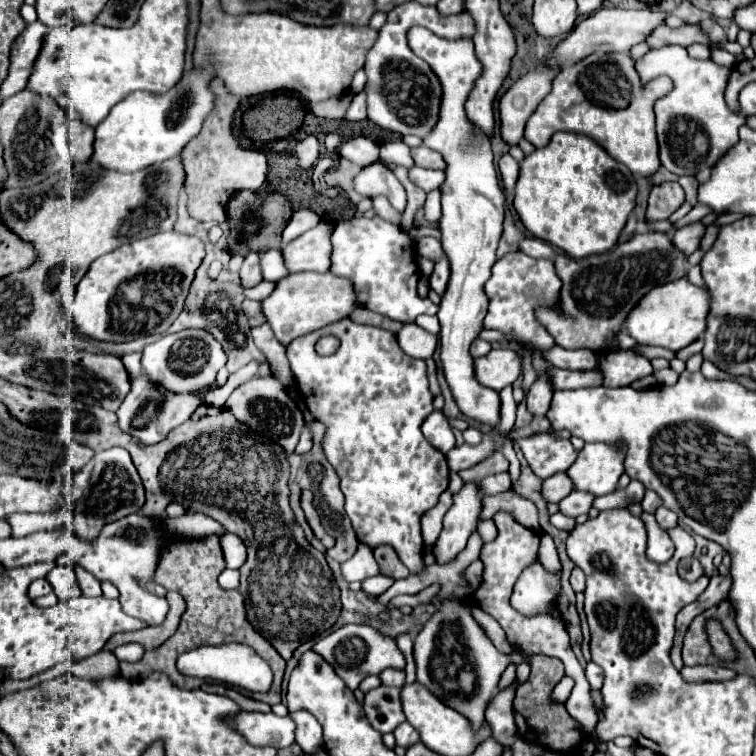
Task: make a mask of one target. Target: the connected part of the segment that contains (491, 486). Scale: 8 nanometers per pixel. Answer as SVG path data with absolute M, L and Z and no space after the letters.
M500 472L500 474L494 474L494 476L486 476L486 478L480 482L482 494L508 492L510 486L512 486L512 480L510 480L510 474L508 474L508 472Z

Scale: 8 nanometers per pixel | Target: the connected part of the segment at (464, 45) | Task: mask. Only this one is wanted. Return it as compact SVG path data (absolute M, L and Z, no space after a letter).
M415 26L408 31L408 44L414 50L416 56L420 56L424 62L430 64L432 72L438 76L440 84L442 84L442 100L440 100L440 116L438 116L438 124L434 126L434 130L424 138L424 144L436 152L442 154L442 158L446 160L446 180L442 182L440 194L442 194L442 218L440 218L440 232L442 232L442 248L450 260L450 282L448 288L442 296L440 302L440 312L438 312L438 320L440 320L440 360L442 360L442 370L446 376L446 382L452 390L452 396L458 404L458 408L462 410L464 416L478 420L482 424L488 426L498 426L500 424L500 398L496 390L490 390L482 384L478 384L474 380L474 360L468 354L468 348L472 344L472 340L478 336L478 332L482 330L482 320L486 316L488 310L488 298L484 294L484 282L490 278L490 268L496 262L496 248L498 248L498 240L502 236L502 220L504 220L504 194L502 188L498 184L498 176L492 164L492 148L490 148L490 140L488 136L474 124L470 122L470 118L466 116L464 104L474 88L474 80L478 80L478 76L482 74L482 62L478 60L476 52L474 52L474 42L472 38L460 38L460 40L446 40L440 38L436 34L432 34L428 29Z

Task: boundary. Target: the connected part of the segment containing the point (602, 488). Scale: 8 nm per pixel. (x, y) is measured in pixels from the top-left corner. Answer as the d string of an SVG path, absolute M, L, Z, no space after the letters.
M586 444L566 474L570 474L570 480L576 490L590 492L594 496L604 496L604 494L614 492L618 486L618 478L624 472L622 456L624 456L622 450L616 450L608 444Z

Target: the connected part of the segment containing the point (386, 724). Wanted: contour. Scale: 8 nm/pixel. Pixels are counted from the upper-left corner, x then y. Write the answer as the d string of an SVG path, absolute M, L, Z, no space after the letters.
M378 686L366 694L362 706L374 730L386 734L406 720L398 694L400 688L392 688L392 686Z

